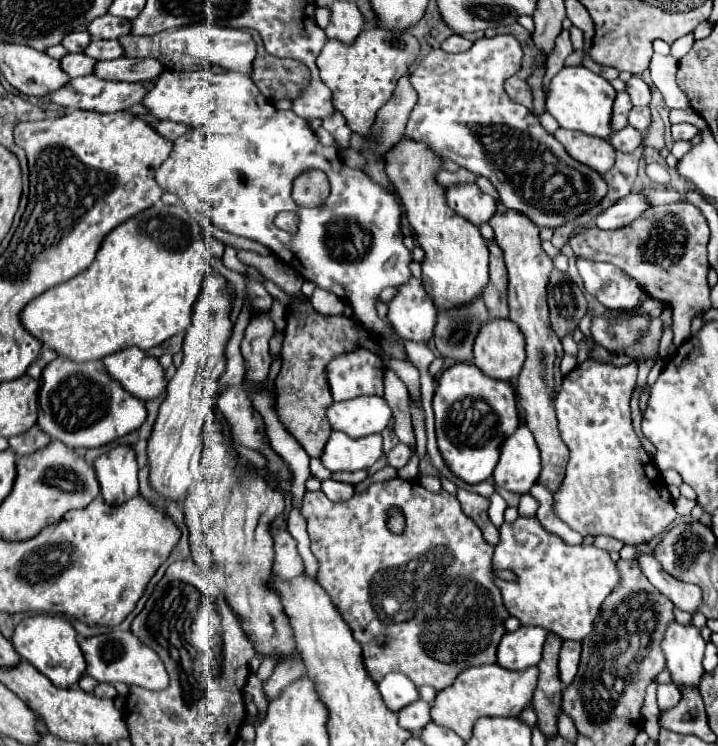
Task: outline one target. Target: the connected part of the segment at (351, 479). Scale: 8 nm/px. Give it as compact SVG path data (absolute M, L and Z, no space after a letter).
M361 470L361 472L333 472L331 474L331 480L337 480L337 482L347 482L347 484L359 484L361 480L367 478L367 472Z

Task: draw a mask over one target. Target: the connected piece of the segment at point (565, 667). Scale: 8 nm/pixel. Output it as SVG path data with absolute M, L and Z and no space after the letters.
M563 642L559 652L559 678L567 686L573 682L579 666L581 656L581 644L579 642Z

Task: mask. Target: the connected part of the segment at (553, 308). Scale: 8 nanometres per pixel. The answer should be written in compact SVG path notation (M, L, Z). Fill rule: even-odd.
M553 268L549 276L547 302L551 328L559 338L573 332L573 328L587 312L587 302L581 288L569 278L567 272L561 272L557 268Z

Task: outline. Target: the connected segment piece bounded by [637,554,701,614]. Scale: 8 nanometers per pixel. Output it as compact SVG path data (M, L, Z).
M641 554L637 560L641 564L643 574L649 578L649 582L661 594L665 594L679 610L685 610L685 612L691 612L693 614L699 608L699 602L701 602L699 586L685 584L685 582L679 582L677 578L671 578L671 574L667 574L659 566L659 562L655 560L653 554Z

